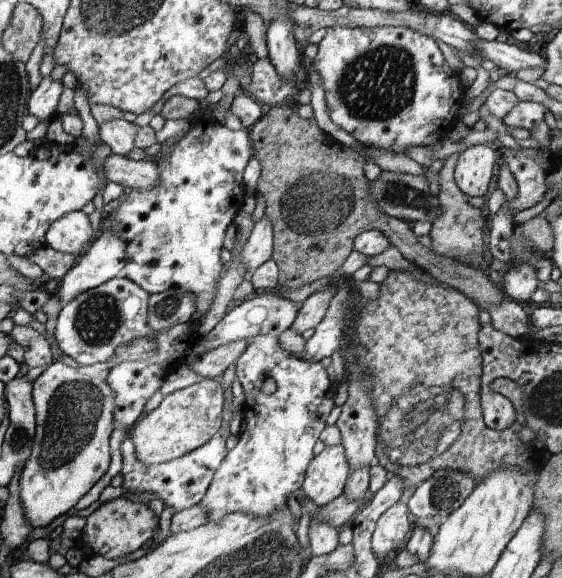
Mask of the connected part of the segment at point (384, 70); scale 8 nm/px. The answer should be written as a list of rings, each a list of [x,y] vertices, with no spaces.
[[[403,26],[328,27],[327,35],[318,43],[314,62],[317,73],[321,75],[331,121],[365,147],[405,155],[411,145],[417,148],[429,146],[447,137],[459,121],[459,109],[465,96],[460,78],[445,61],[435,40],[419,31]]]

